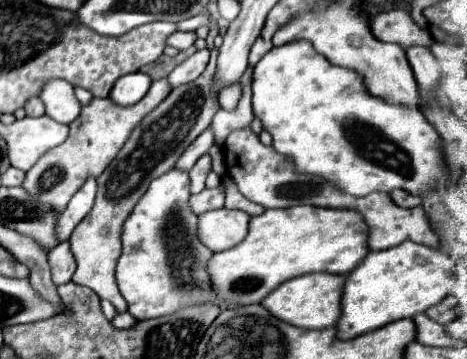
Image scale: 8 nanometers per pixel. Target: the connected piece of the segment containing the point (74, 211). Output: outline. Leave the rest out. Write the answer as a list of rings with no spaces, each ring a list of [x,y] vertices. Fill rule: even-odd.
[[[88,177],[88,179],[84,181],[84,185],[80,187],[80,191],[70,199],[66,211],[60,215],[60,219],[58,219],[58,223],[56,223],[58,243],[66,241],[66,239],[70,237],[70,233],[74,231],[74,227],[91,211],[95,197],[96,179]]]

